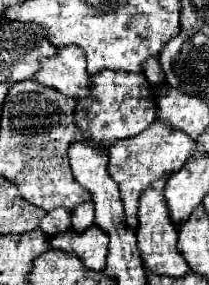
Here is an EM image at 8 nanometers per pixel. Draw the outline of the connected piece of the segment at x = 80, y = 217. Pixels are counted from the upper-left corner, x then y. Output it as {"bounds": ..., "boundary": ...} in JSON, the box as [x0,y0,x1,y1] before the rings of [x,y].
{"bounds":[71,203,94,232],"boundary":[[[94,203],[79,205],[71,214],[71,226],[77,232],[85,231],[94,223]]]}

